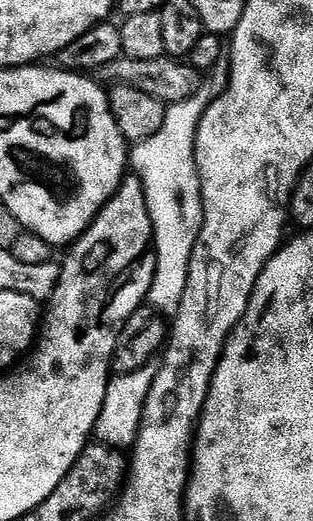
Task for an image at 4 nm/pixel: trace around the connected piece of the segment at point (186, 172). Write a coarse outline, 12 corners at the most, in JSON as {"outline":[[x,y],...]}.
{"outline":[[211,71],[132,149],[158,252],[148,305],[182,305],[204,219],[198,128],[229,85]]}

